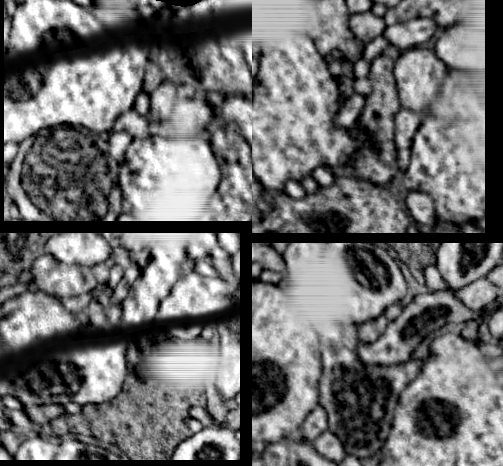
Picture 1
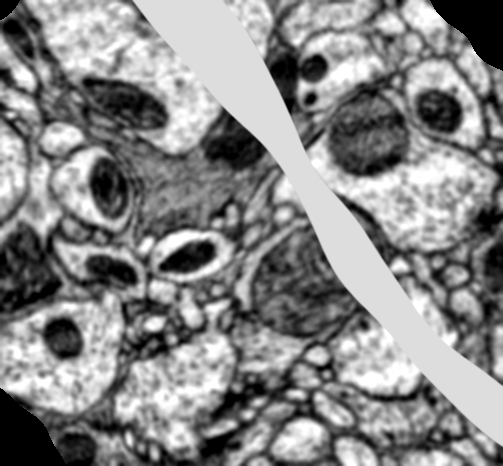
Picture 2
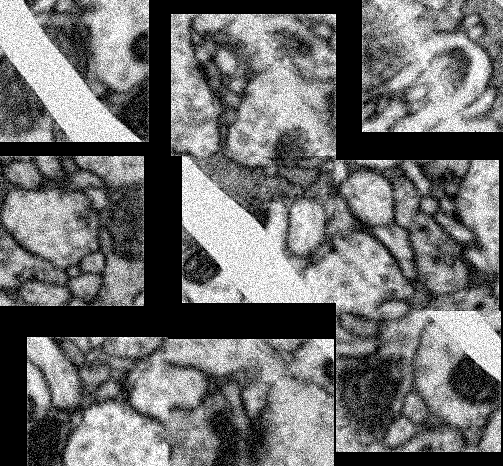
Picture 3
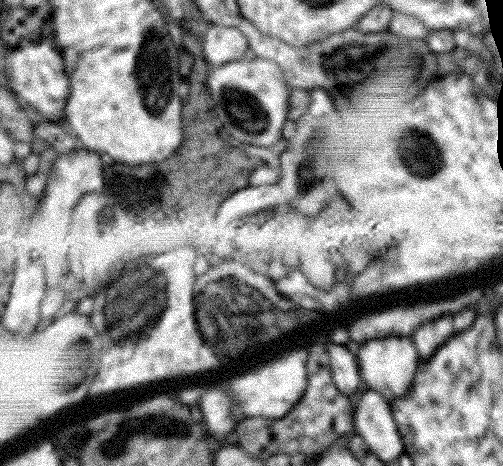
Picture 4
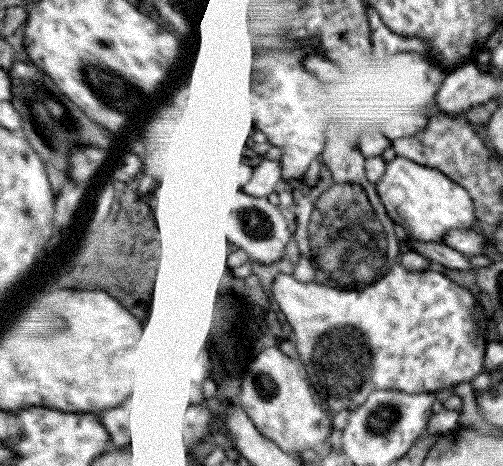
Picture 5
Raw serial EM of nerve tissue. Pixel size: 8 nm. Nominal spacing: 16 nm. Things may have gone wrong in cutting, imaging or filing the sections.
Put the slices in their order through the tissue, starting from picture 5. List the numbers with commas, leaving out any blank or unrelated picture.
5, 3, 1, 2, 4

